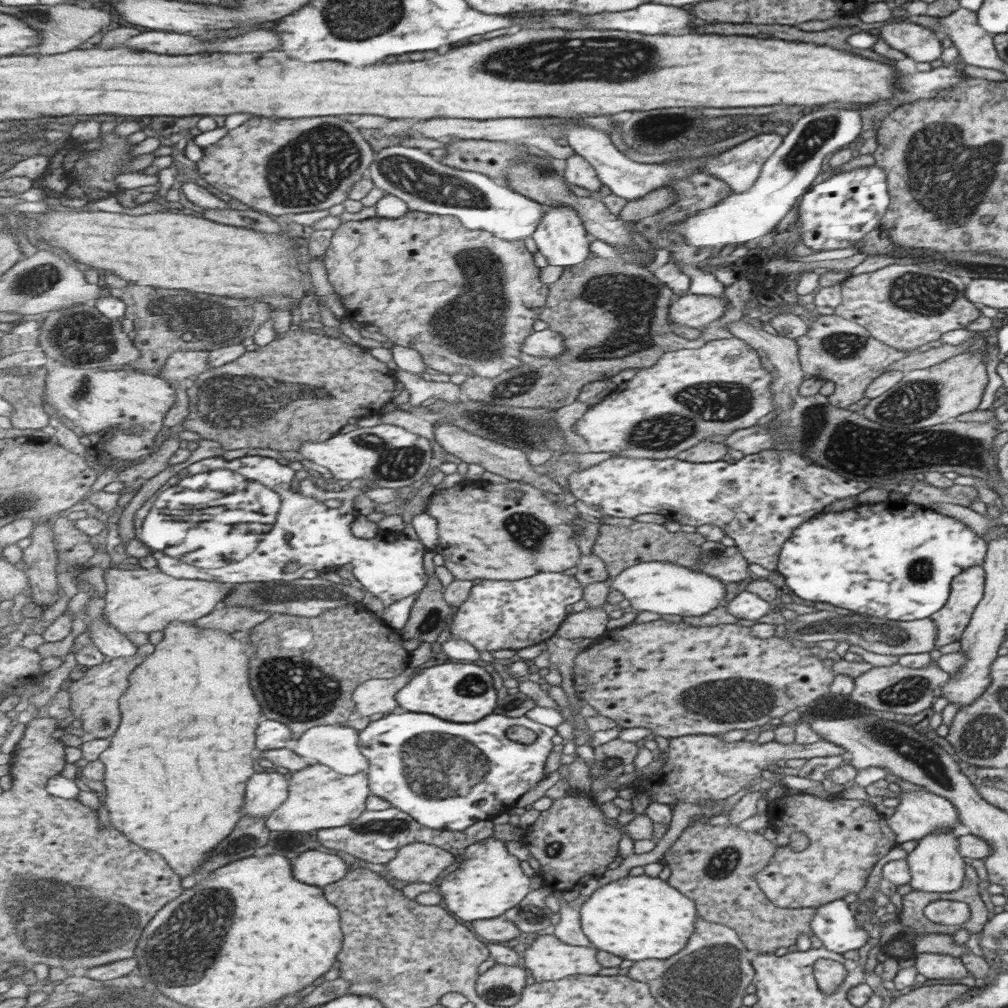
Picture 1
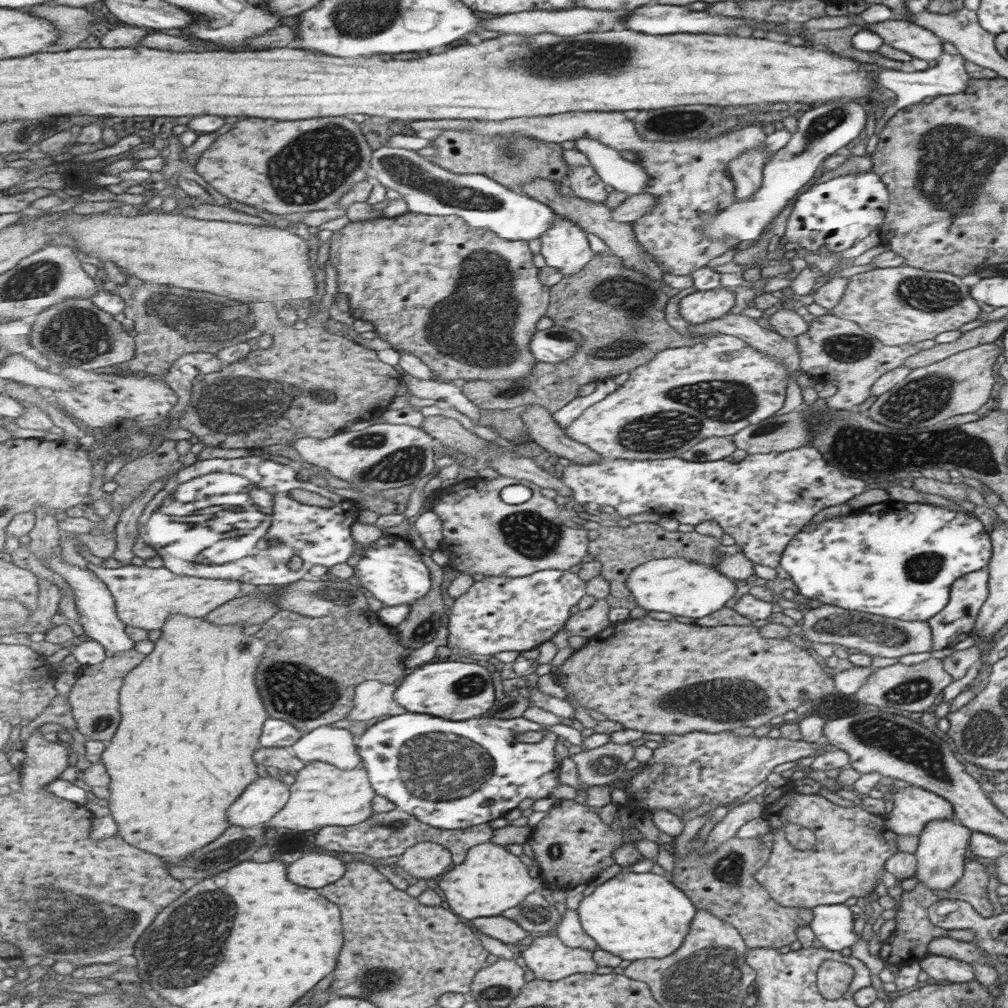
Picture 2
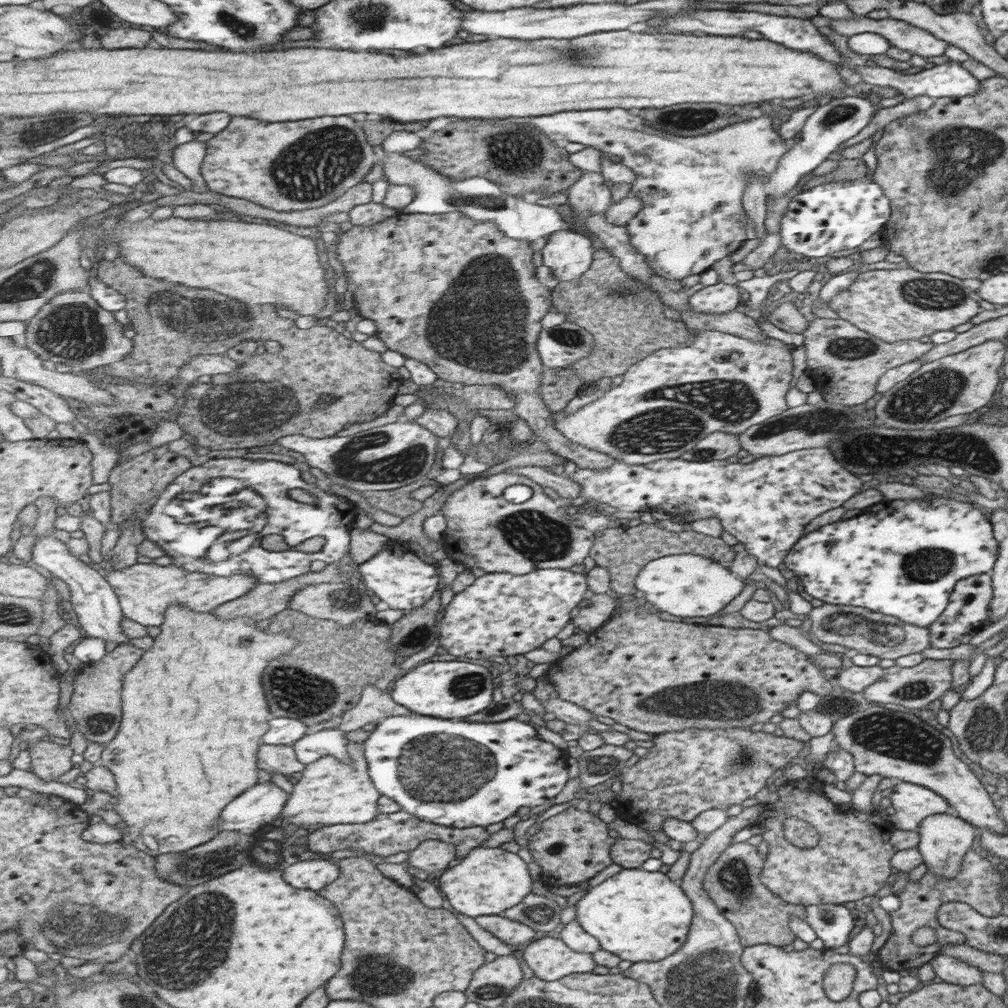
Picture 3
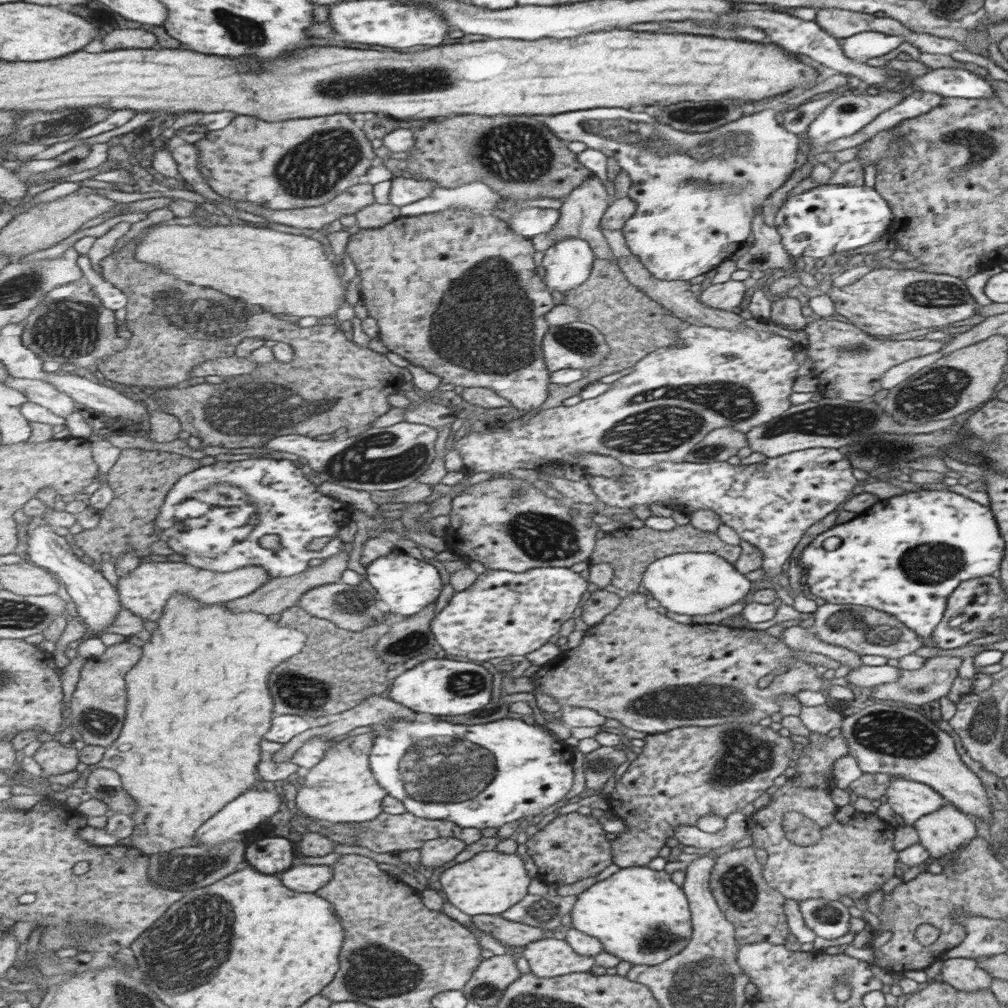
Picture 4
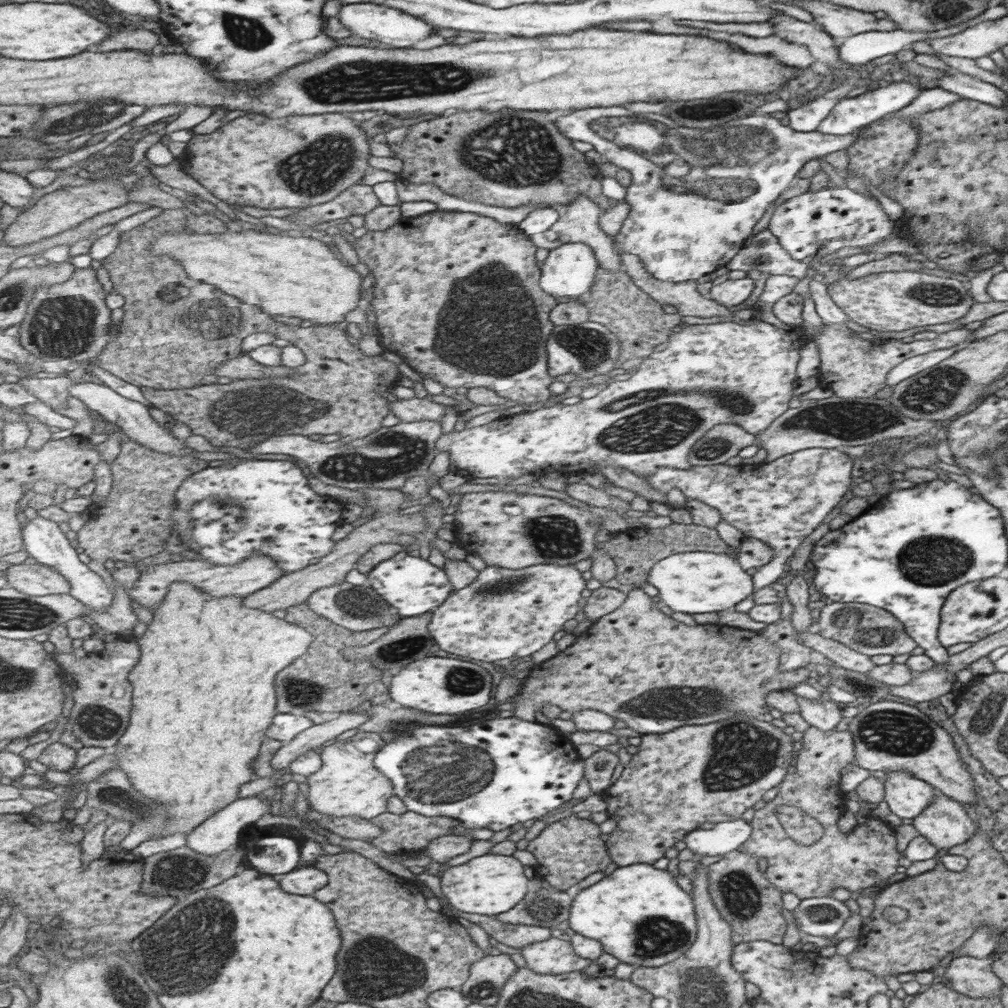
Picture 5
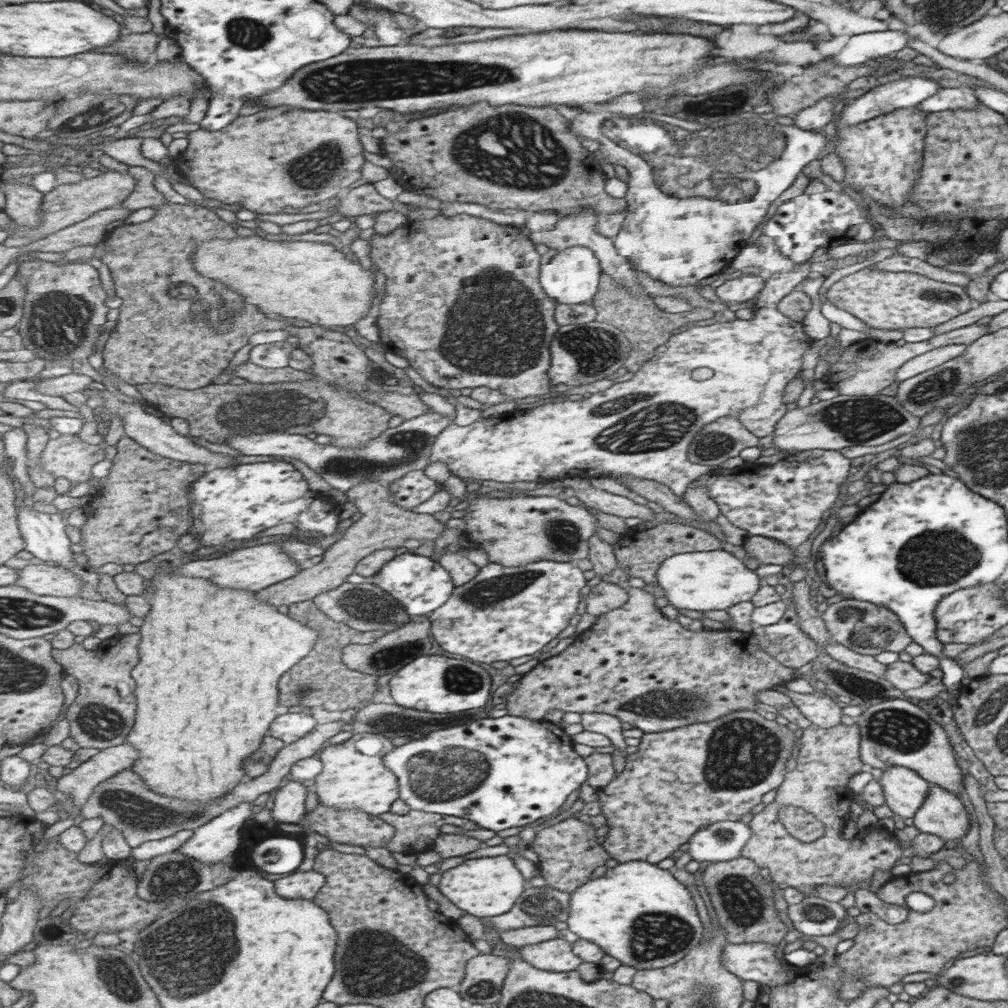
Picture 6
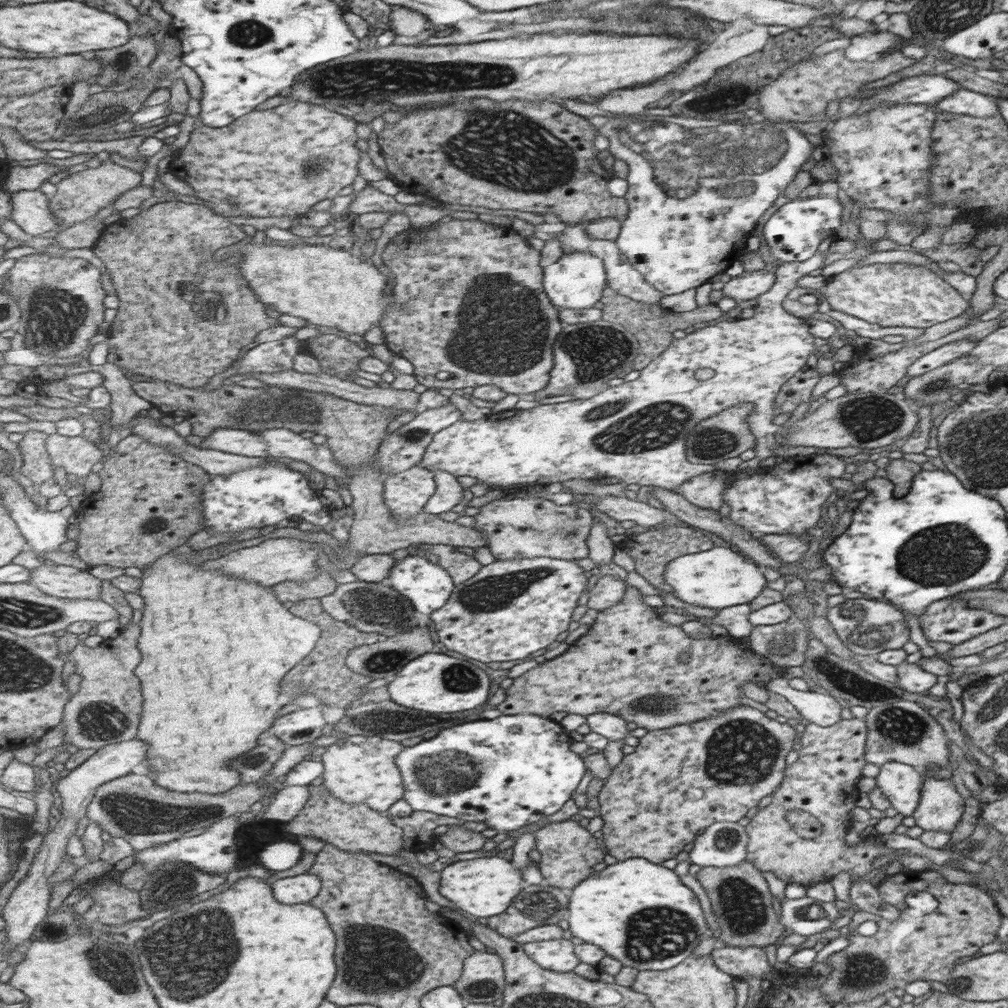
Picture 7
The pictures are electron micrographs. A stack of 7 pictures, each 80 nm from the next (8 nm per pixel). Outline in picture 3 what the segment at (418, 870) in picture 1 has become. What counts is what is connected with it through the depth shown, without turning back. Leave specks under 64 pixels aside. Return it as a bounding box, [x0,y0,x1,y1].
[407,840,457,872]

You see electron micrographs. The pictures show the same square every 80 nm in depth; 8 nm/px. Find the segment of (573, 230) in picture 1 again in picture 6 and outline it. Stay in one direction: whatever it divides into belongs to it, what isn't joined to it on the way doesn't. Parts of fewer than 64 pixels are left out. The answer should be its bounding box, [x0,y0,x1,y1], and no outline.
[540,246,599,304]

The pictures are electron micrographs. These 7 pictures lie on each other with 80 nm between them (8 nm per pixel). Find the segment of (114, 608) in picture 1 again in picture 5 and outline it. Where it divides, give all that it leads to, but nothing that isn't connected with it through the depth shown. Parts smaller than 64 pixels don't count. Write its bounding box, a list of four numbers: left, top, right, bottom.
[127,552,286,613]

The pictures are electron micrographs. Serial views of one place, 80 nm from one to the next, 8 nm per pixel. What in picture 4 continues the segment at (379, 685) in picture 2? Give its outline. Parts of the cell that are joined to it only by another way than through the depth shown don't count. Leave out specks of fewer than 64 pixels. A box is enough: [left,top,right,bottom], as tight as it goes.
[274,695,415,763]

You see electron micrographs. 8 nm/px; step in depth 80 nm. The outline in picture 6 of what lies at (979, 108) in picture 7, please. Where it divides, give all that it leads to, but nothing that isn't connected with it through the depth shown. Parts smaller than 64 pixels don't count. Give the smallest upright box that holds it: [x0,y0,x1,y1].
[916,86,983,113]

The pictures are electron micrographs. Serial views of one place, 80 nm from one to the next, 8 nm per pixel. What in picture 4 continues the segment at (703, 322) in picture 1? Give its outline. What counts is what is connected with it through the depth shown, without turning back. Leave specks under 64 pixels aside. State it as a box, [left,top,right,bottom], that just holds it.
[697,279,748,311]

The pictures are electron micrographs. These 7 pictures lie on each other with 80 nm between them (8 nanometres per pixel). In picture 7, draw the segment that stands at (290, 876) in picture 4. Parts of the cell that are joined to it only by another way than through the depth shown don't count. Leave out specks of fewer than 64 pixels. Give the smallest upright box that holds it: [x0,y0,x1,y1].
[272,872,322,904]

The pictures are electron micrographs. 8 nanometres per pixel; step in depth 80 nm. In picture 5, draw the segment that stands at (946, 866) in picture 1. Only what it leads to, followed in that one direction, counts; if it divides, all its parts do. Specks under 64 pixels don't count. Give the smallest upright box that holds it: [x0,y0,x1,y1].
[911,793,975,850]

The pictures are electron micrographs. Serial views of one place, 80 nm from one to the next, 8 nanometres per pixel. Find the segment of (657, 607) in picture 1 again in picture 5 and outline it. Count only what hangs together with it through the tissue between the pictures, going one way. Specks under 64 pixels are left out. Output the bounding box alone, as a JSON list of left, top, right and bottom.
[646,552,753,612]

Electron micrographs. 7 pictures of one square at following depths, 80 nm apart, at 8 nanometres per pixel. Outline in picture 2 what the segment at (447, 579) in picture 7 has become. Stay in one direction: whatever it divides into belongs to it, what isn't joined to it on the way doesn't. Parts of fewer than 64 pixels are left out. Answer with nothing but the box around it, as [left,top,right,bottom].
[352,539,433,606]

